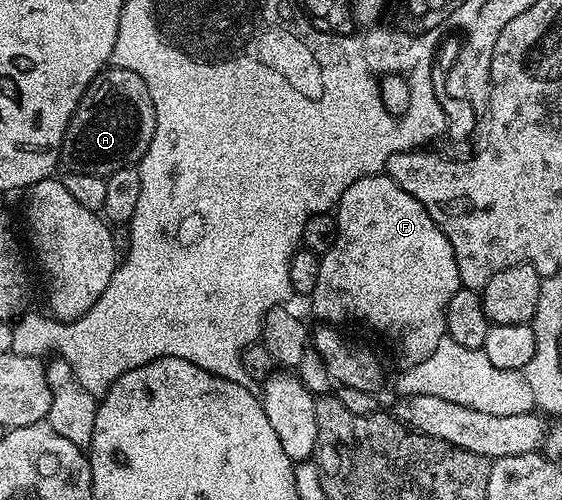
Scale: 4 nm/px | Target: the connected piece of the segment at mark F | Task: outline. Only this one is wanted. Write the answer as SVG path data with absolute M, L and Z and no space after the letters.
M385 174L365 176L352 182L352 186L348 186L348 190L344 190L344 194L340 198L336 215L338 217L336 243L333 244L332 250L328 250L328 254L324 254L320 258L320 278L316 278L316 290L312 290L312 294L308 297L311 310L316 315L323 316L326 319L323 321L326 322L338 322L334 320L346 319L359 320L360 323L367 324L368 327L375 328L376 331L383 332L386 336L391 336L398 343L398 348L402 351L407 365L424 362L424 358L428 358L428 354L432 354L432 350L436 350L436 346L440 346L440 342L447 336L448 302L452 302L452 294L456 294L456 290L462 287L462 279L456 266L456 254L452 254L452 242L448 242L444 230L440 230L440 226L436 226L436 222L432 222L428 210L424 210L422 203L411 192L401 188L393 178Z

